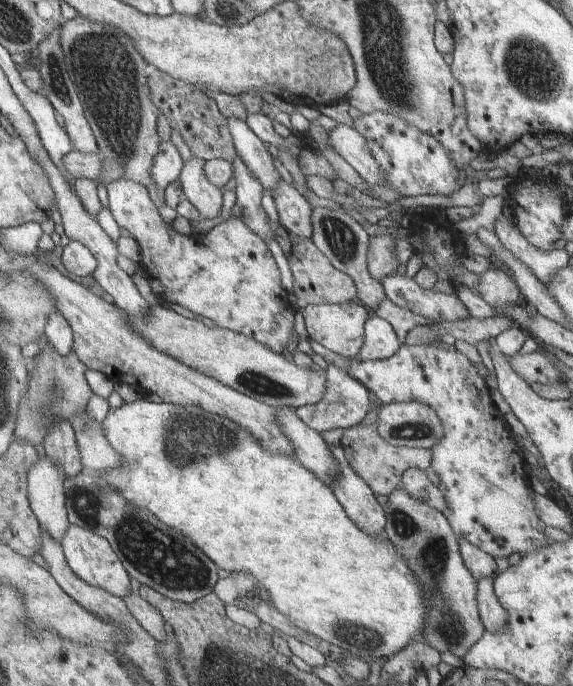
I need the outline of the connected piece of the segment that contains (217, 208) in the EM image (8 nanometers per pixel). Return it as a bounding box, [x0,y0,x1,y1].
[179,156,223,220]

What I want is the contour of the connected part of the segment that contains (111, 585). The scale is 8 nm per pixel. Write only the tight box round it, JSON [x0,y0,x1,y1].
[61,523,133,598]

